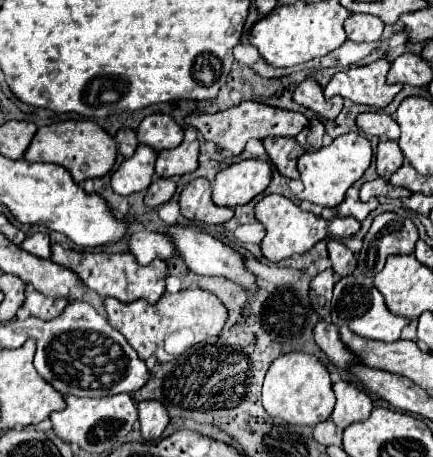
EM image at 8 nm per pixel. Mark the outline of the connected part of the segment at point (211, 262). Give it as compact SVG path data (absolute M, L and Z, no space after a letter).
M169 227L165 233L171 235L171 239L175 241L175 247L179 247L179 255L183 257L183 261L187 263L187 267L199 275L219 275L219 277L225 277L233 283L239 283L241 287L245 287L249 293L257 293L257 277L249 271L247 263L245 263L245 257L229 247L227 243L215 239L213 235L209 233L203 233L199 231L197 227Z

